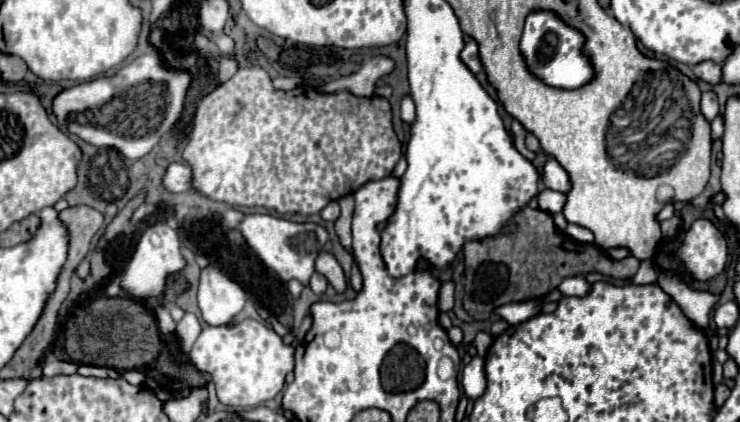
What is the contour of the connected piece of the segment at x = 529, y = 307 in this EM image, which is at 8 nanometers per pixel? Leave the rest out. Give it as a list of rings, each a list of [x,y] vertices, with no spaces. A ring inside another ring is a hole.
[[[515,302],[515,304],[503,304],[503,308],[495,308],[495,314],[499,314],[509,324],[521,324],[535,316],[539,312],[541,302]]]

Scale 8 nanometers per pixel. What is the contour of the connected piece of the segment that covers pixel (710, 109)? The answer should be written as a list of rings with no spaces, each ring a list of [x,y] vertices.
[[[713,90],[703,92],[703,100],[701,100],[701,112],[705,114],[705,118],[711,122],[717,114],[719,114],[719,100],[717,94]]]

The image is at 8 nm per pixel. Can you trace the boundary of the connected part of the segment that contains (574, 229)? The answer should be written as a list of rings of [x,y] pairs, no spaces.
[[[567,224],[565,232],[573,238],[576,242],[581,242],[581,244],[591,244],[594,242],[594,236],[583,226],[577,226],[577,224]]]

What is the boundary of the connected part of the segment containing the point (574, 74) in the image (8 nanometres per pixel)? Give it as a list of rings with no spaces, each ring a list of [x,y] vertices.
[[[537,10],[531,12],[525,22],[525,32],[521,38],[521,52],[527,60],[529,70],[541,78],[545,84],[565,90],[575,90],[585,86],[593,78],[593,68],[587,56],[583,56],[585,38],[579,30],[567,26],[553,12]]]

